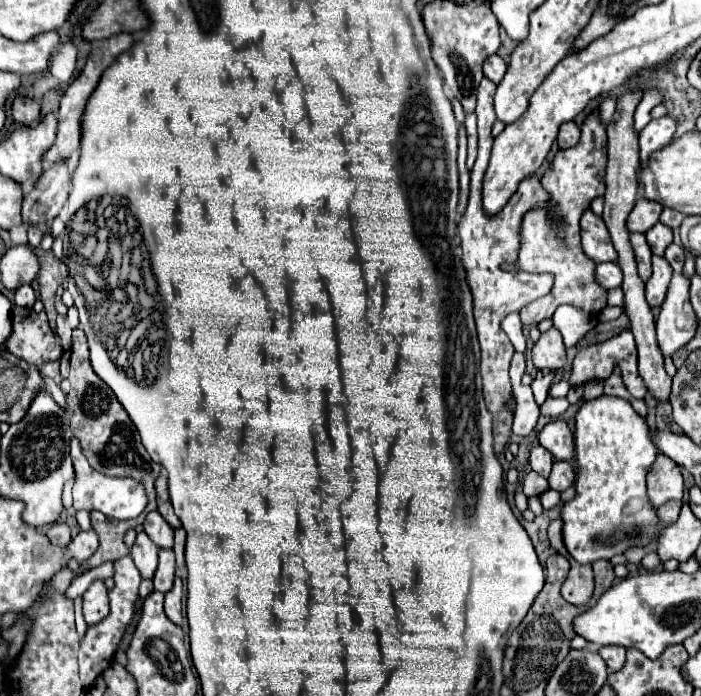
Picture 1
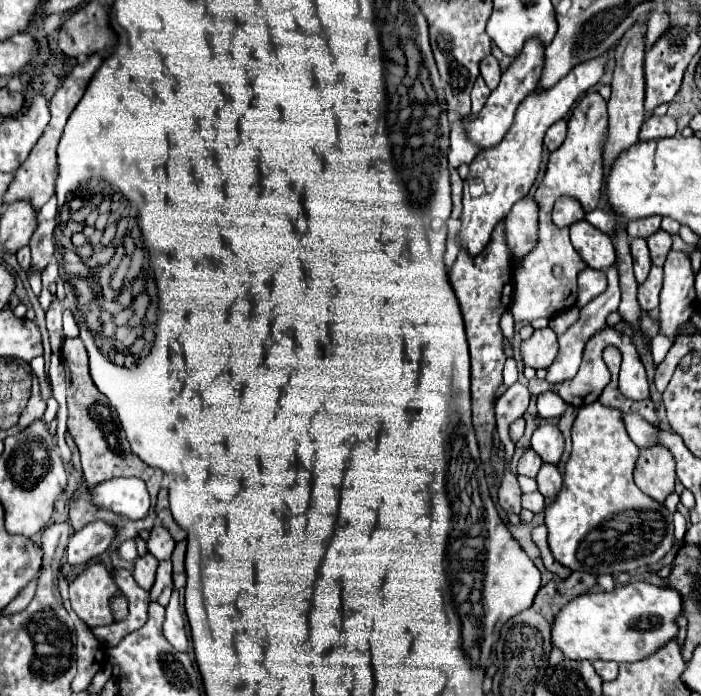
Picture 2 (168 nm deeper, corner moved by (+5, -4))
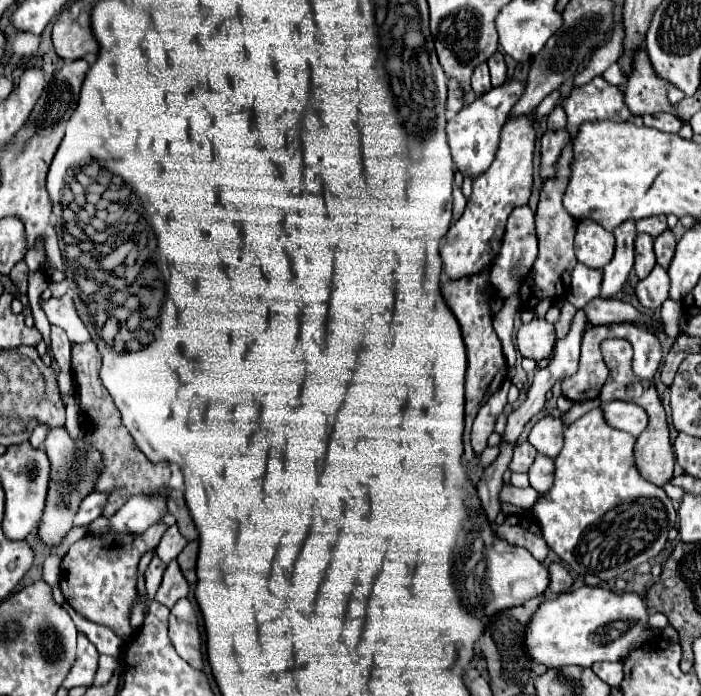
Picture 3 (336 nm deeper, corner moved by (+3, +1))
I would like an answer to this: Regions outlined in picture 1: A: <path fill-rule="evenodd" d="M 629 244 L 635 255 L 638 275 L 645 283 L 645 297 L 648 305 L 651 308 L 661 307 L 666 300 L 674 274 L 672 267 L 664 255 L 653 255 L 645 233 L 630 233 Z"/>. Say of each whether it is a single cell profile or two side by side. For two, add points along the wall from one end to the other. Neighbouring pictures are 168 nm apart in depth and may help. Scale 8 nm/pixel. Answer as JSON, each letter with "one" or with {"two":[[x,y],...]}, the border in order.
{"A":{"two":[[653,255],[650,258],[652,271],[645,282]]}}

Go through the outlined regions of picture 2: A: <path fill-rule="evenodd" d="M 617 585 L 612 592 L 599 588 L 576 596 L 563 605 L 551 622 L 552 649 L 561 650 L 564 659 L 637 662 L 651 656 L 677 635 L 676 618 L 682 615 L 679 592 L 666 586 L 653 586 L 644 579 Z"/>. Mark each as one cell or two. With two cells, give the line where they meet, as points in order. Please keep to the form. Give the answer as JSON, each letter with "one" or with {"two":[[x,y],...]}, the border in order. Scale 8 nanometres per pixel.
{"A":"one"}

